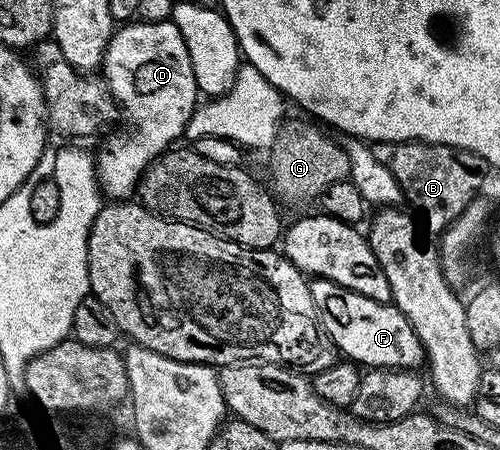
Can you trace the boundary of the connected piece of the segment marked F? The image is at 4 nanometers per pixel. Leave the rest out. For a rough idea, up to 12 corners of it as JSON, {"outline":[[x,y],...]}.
{"outline":[[316,277],[318,324],[359,367],[414,370],[418,335],[393,303]]}

